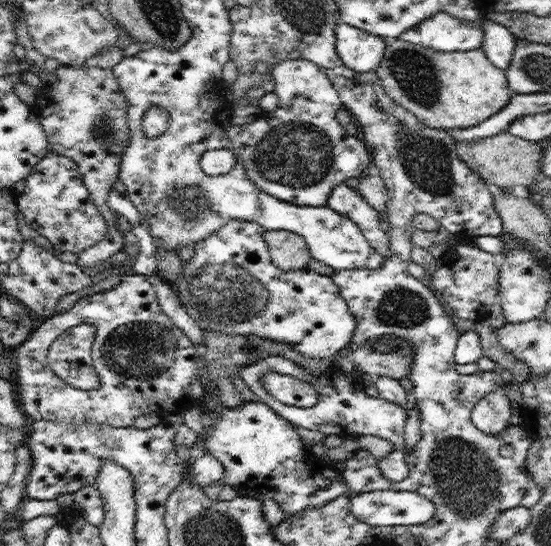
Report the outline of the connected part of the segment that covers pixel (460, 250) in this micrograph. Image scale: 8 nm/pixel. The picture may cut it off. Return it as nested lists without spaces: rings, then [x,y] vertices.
[[[456,245],[440,259],[438,268],[431,274],[431,288],[444,297],[455,316],[462,320],[473,320],[475,323],[489,320],[490,308],[494,304],[494,298],[499,294],[499,268],[494,265],[491,253],[471,245]]]

